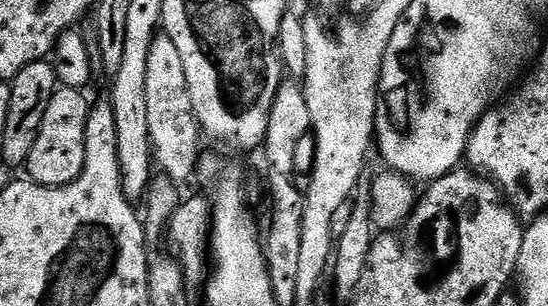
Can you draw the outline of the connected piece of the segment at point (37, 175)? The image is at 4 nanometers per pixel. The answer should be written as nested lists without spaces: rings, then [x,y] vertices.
[[[62,87],[54,92],[48,105],[48,113],[44,113],[44,125],[40,125],[40,137],[36,137],[36,145],[24,164],[25,174],[33,183],[45,187],[63,187],[78,179],[84,169],[86,156],[86,122],[91,104],[81,90]]]

